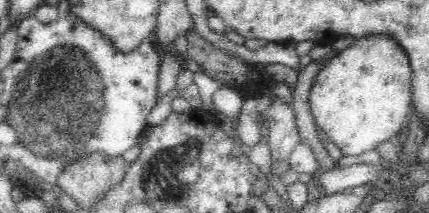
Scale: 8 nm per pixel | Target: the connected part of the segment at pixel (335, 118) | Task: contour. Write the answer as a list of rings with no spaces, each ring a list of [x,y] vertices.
[[[384,36],[357,39],[351,47],[338,52],[315,75],[310,87],[308,104],[316,129],[323,131],[327,142],[332,142],[344,156],[358,156],[390,139],[396,139],[402,123],[408,120],[411,111],[412,70],[404,50]]]

